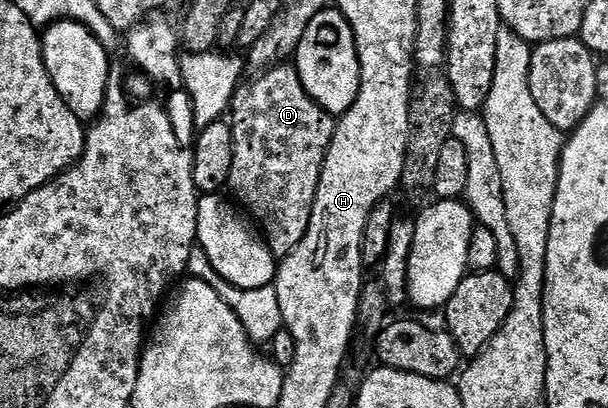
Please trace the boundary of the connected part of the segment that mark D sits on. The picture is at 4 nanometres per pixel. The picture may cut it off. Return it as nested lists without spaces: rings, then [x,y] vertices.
[[[274,66],[262,71],[258,80],[245,85],[242,83],[233,94],[233,157],[227,185],[227,192],[230,192],[228,195],[246,213],[249,211],[253,215],[254,225],[257,223],[261,227],[260,235],[264,239],[265,247],[275,258],[289,256],[303,234],[307,234],[321,163],[325,160],[325,149],[329,146],[329,137],[333,135],[334,129],[330,117],[302,91],[294,69],[281,67],[285,66]]]

